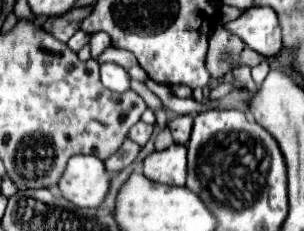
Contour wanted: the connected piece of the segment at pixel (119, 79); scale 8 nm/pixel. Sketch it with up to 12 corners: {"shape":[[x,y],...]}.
{"shape":[[100,64],[100,80],[112,92],[130,90],[128,72]]}

